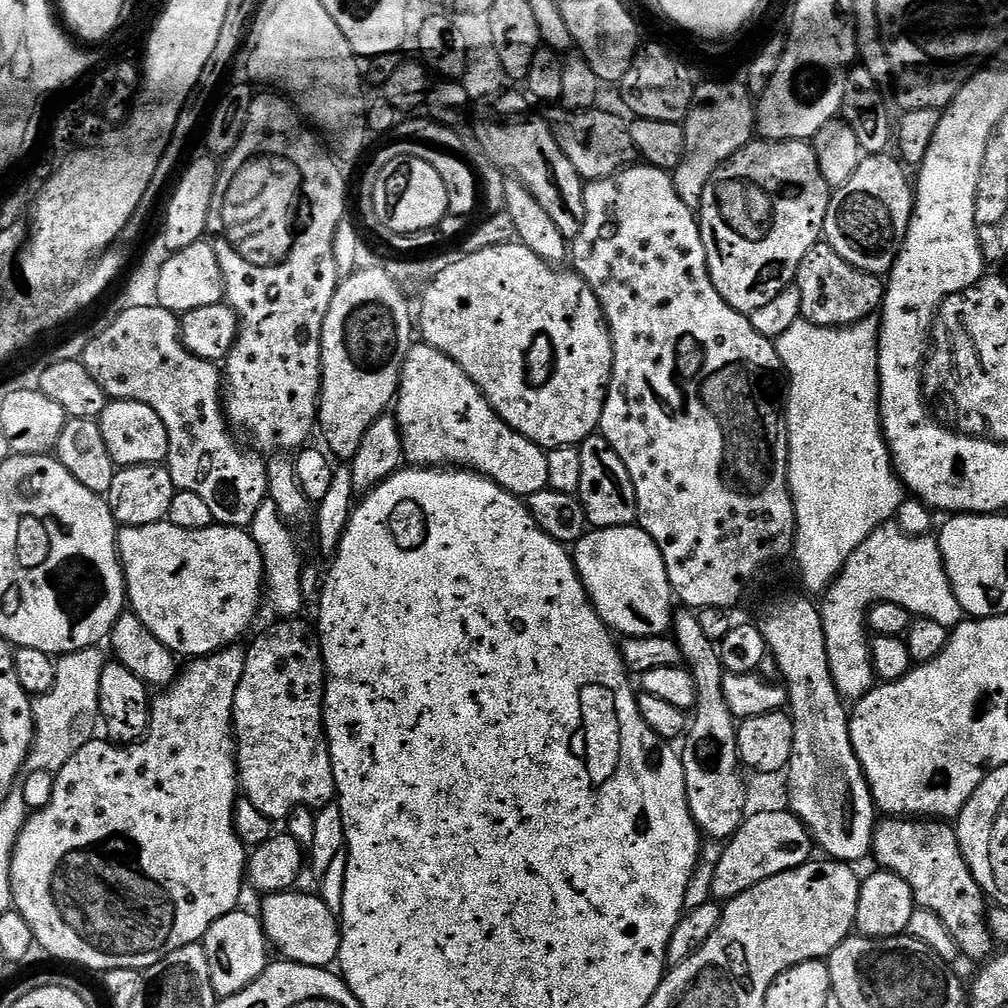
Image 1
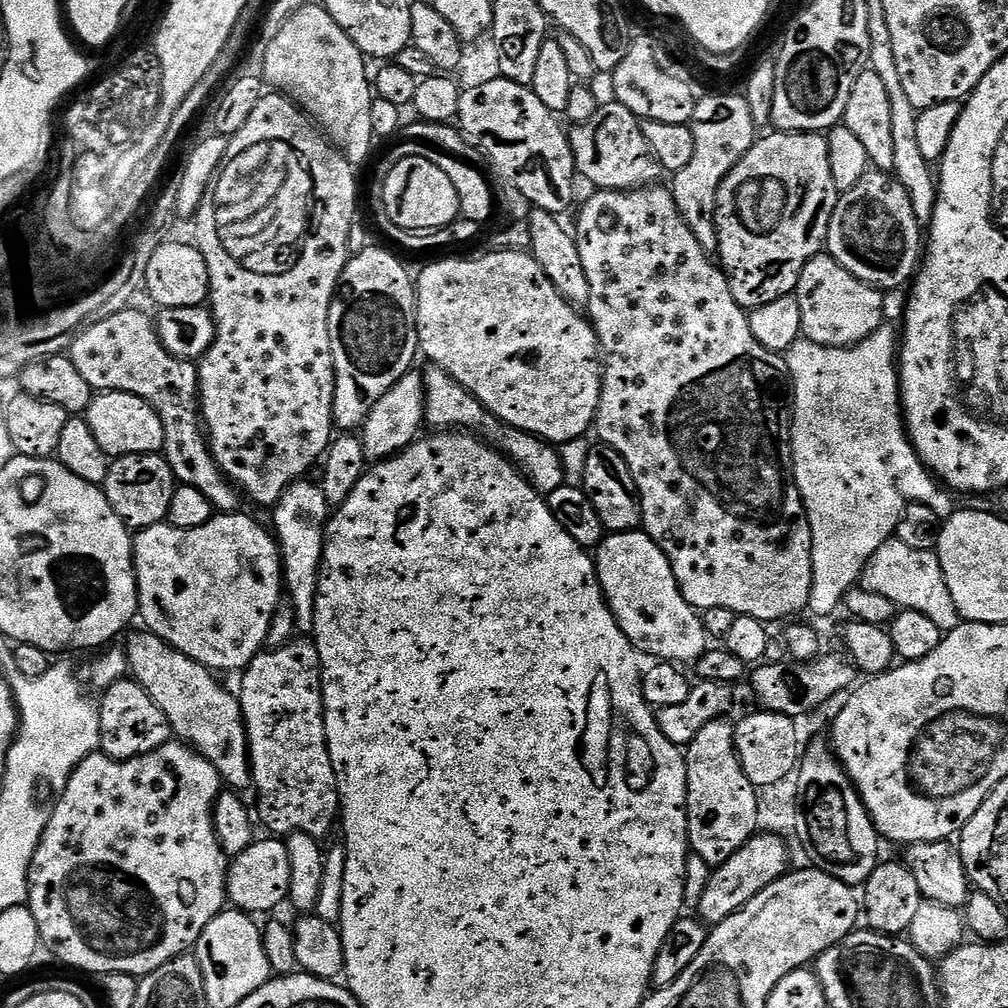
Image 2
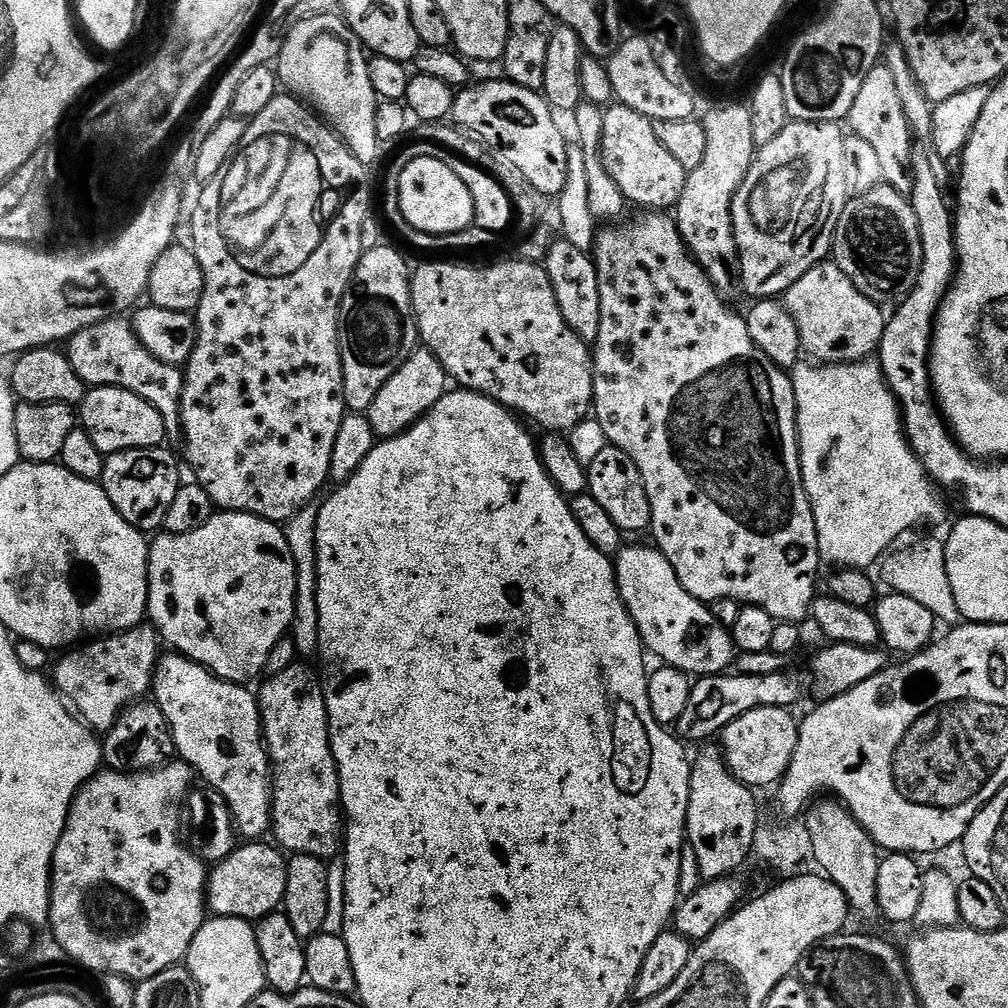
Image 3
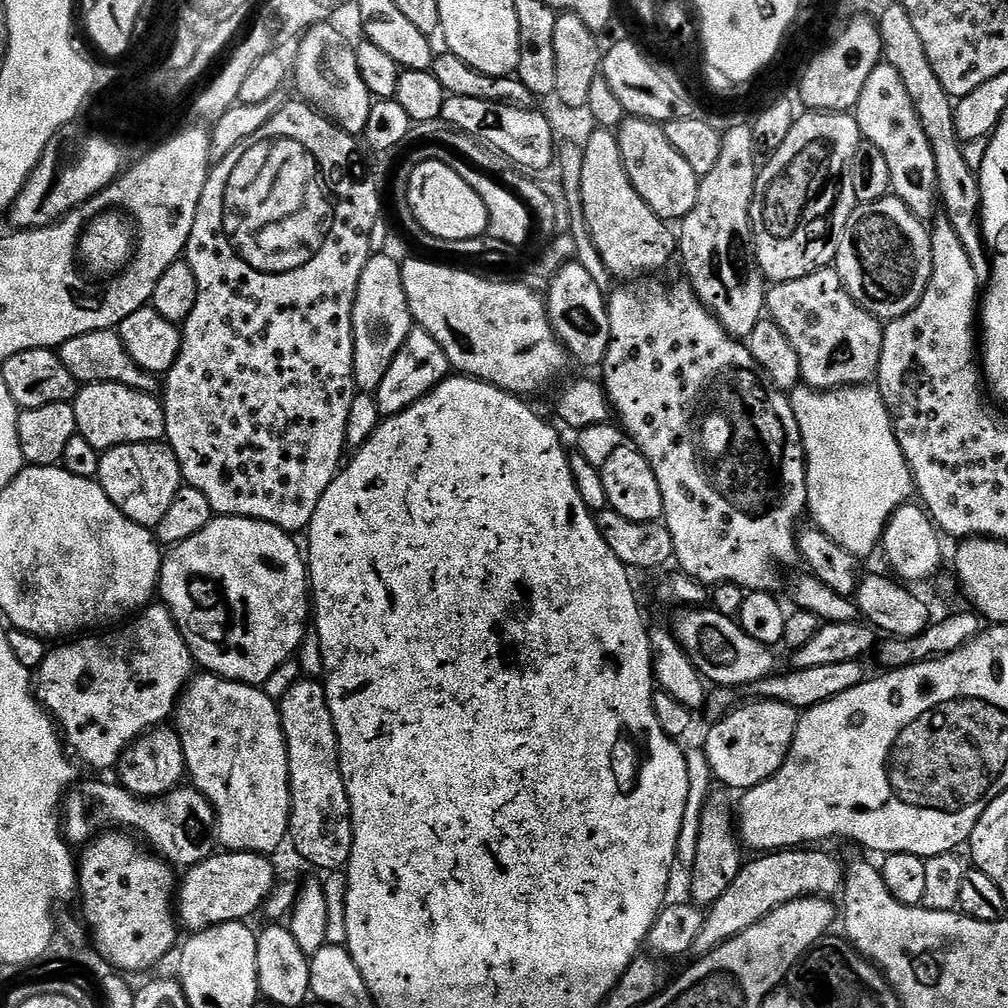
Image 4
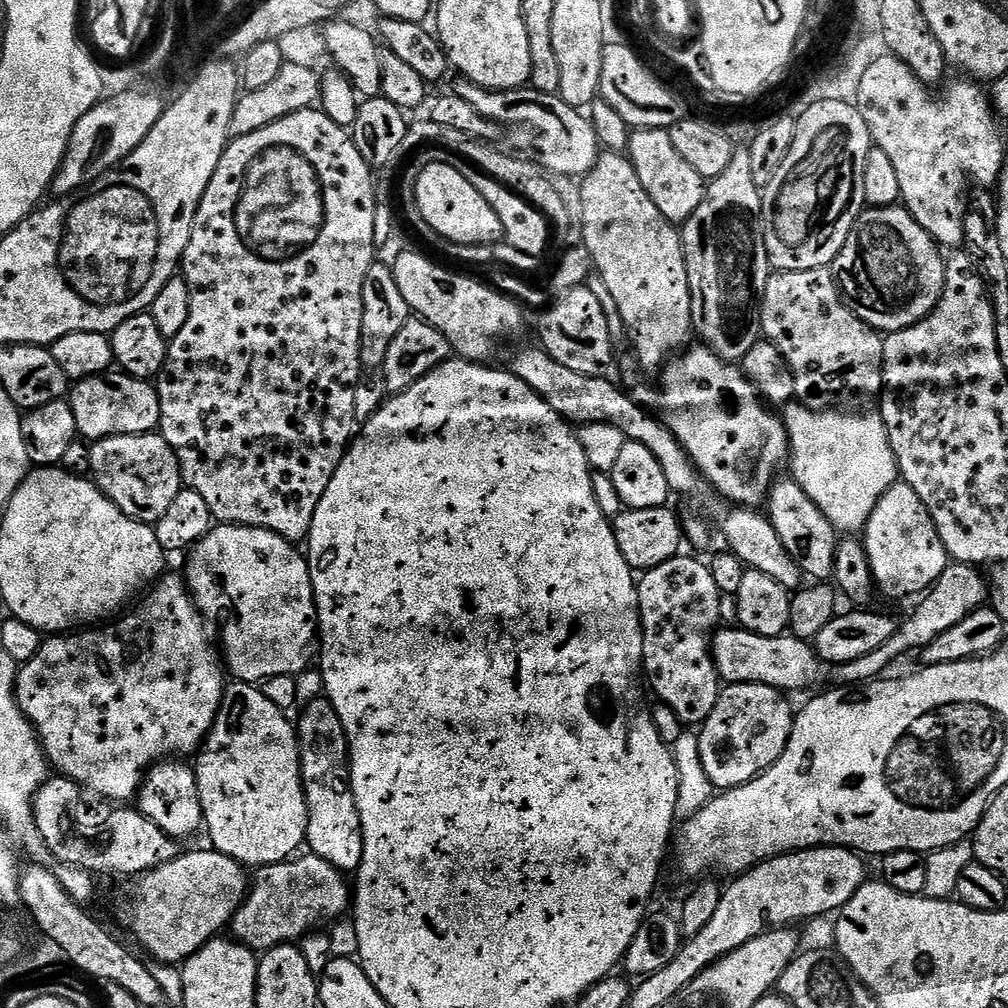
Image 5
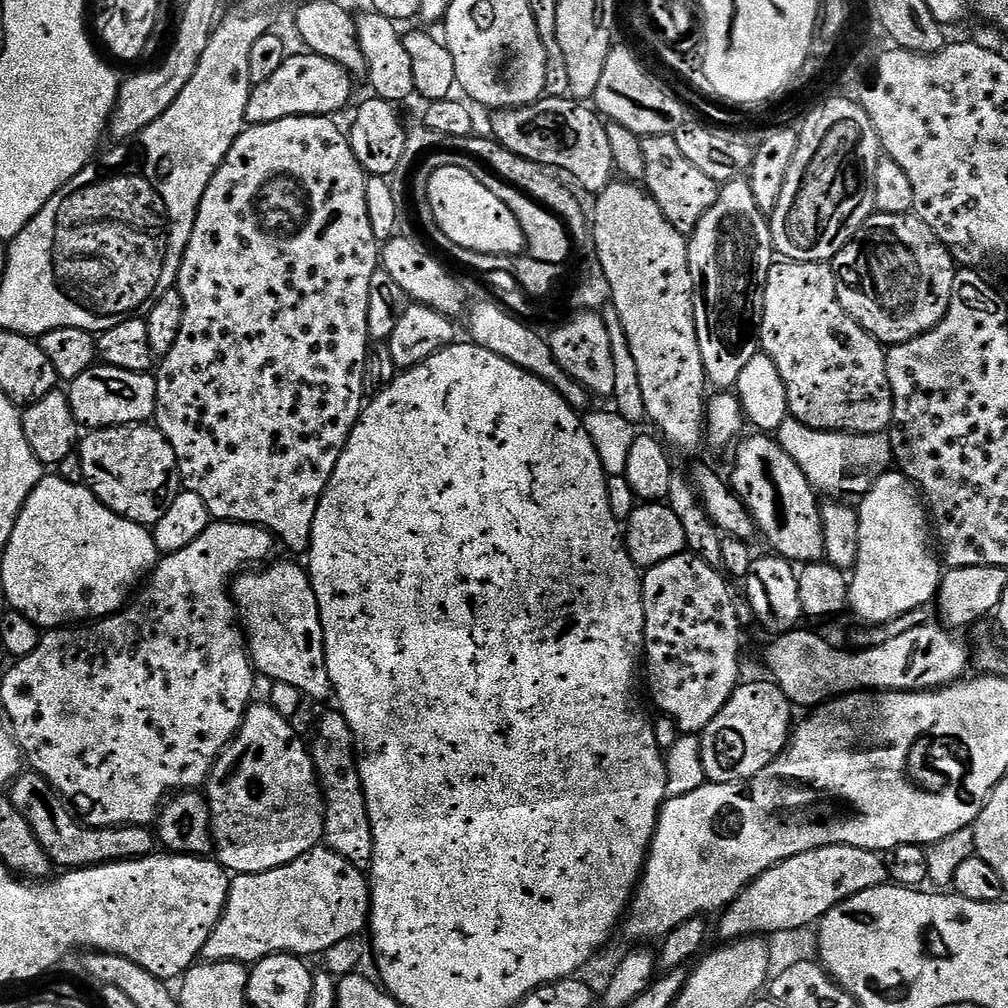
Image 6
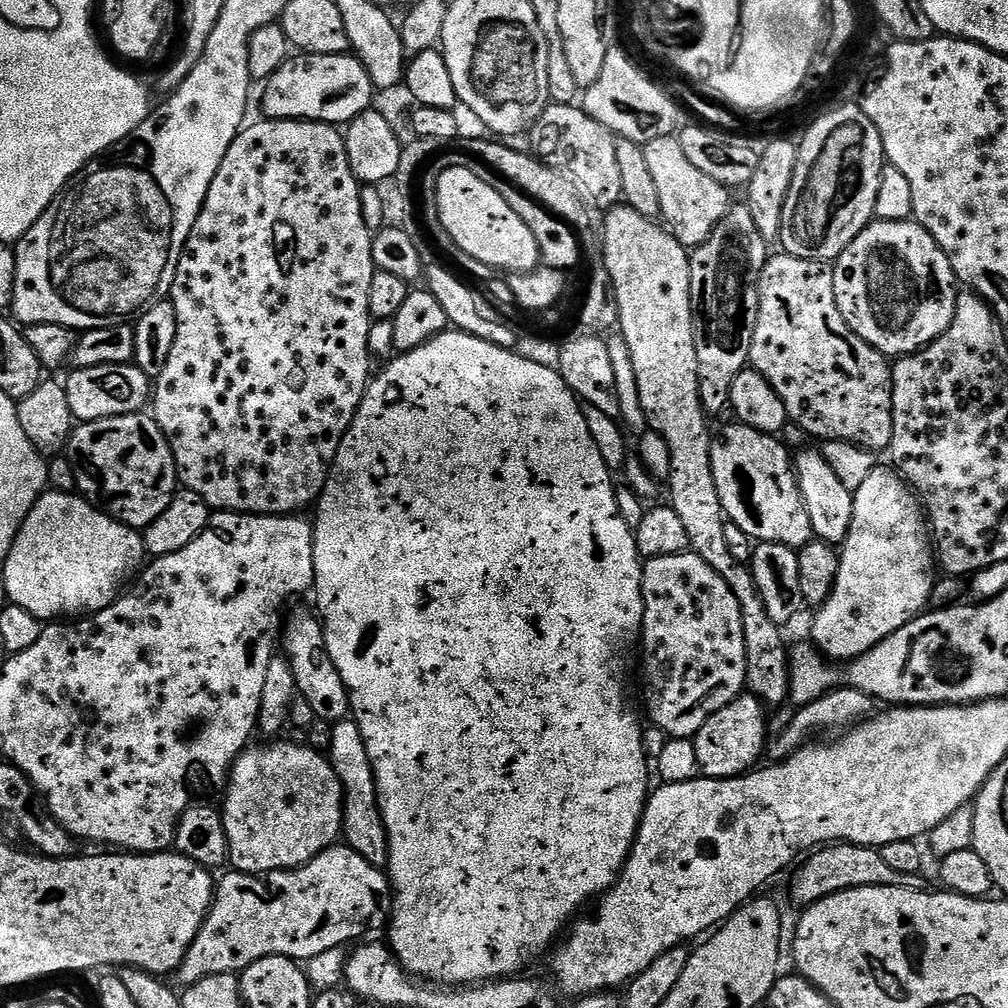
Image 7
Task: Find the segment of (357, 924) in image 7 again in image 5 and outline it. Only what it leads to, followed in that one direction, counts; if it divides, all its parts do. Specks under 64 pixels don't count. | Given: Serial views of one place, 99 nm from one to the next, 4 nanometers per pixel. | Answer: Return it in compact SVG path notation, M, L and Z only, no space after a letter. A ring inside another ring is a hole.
M300 854L289 858L283 864L268 864L255 869L250 880L248 895L240 903L240 909L232 917L230 932L241 944L253 950L277 948L279 944L291 944L299 941L309 932L319 929L323 920L335 922L345 915L350 908L350 884L345 873L340 872L330 862L311 854Z

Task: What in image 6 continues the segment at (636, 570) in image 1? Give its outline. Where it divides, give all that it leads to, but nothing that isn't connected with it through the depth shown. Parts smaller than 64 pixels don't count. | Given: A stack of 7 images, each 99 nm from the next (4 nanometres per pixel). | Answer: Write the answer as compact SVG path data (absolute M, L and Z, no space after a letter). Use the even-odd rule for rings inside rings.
M924 628L907 630L898 638L873 648L843 652L816 632L793 630L775 637L764 652L767 675L797 709L811 710L850 692L927 692L955 684L970 668L970 652L964 644L924 644Z

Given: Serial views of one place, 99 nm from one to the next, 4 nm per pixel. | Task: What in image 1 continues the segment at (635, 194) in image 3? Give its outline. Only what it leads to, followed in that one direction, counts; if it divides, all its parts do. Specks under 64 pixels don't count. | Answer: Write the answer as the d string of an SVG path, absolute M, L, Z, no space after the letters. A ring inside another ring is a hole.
M563 106L551 109L550 123L552 134L558 146L574 162L574 170L578 170L580 179L585 182L601 180L621 168L631 165L634 160L632 139L628 133L628 124L620 116L612 112L589 110L587 112L569 112Z

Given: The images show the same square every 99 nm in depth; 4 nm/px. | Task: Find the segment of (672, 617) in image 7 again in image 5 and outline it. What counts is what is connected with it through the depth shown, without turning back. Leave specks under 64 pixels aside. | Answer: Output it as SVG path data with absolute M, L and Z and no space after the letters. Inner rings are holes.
M681 554L672 560L662 562L662 566L654 566L650 571L643 573L639 577L638 587L644 655L643 675L646 677L647 687L649 689L652 687L656 691L655 699L661 704L670 706L670 710L678 714L678 718L685 726L703 725L705 718L714 710L722 687L716 663L712 661L712 637L722 624L720 621L722 594L718 590L718 582L714 582L712 569L705 561L703 564L692 556Z

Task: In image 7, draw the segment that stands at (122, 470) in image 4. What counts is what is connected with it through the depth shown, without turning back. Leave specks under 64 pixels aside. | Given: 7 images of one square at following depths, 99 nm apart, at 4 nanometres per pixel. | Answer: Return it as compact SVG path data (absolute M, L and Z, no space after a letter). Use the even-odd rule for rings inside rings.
M135 412L114 418L98 418L77 423L68 439L70 459L76 468L79 491L102 512L137 530L148 528L170 506L178 491L178 469L172 447L151 415Z

